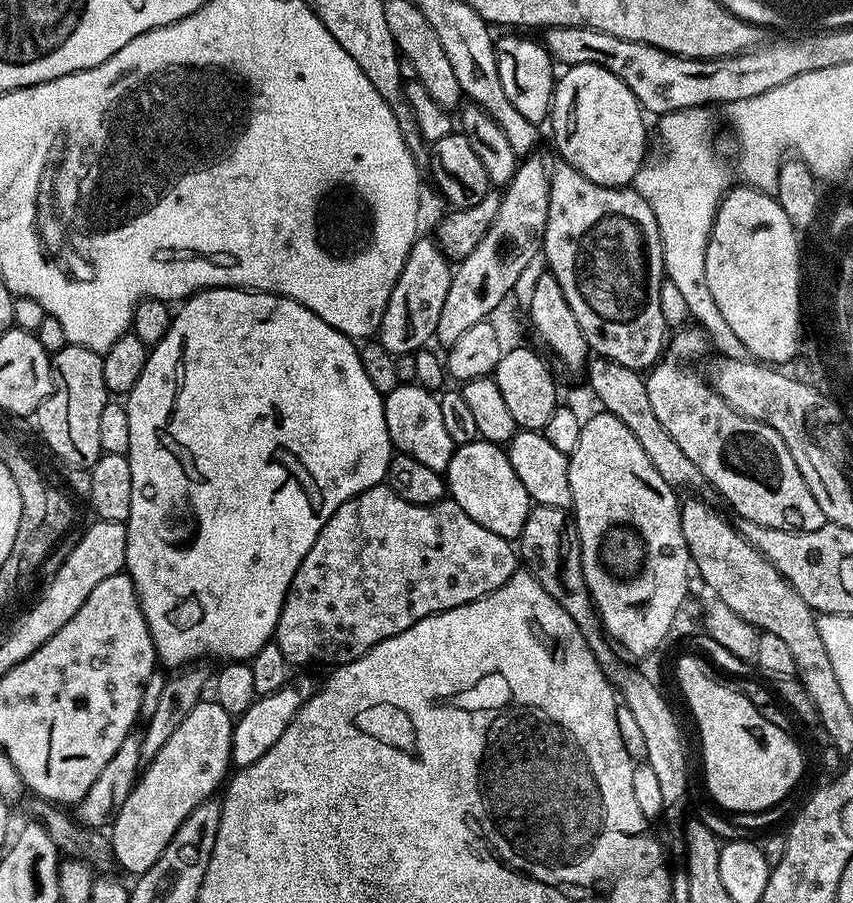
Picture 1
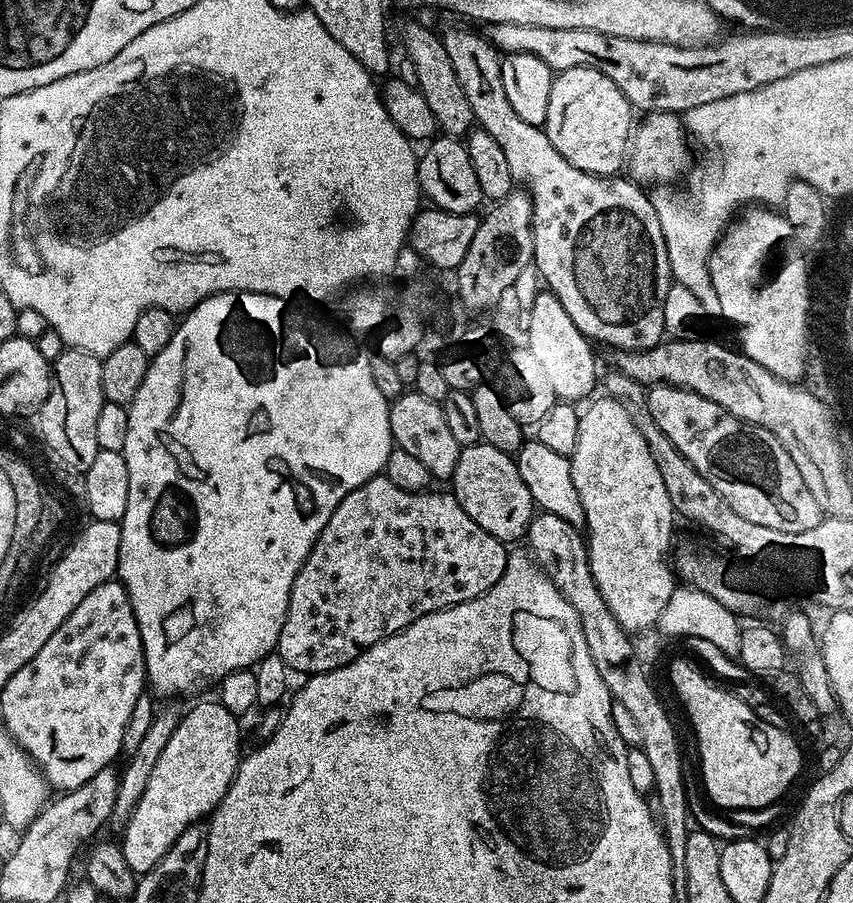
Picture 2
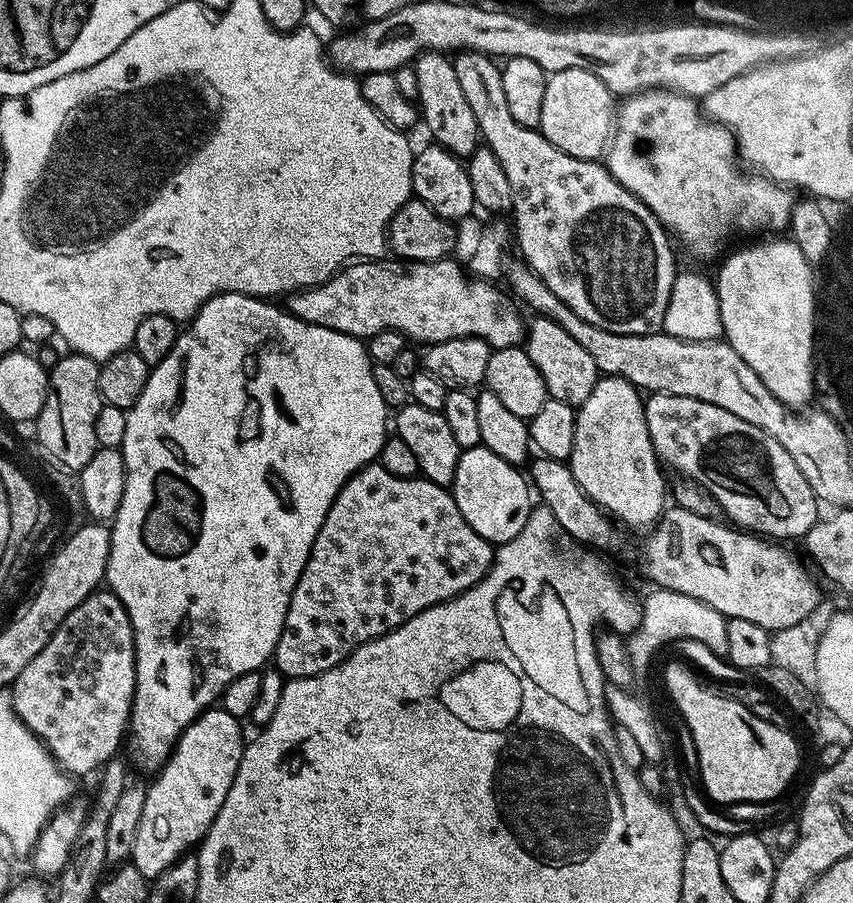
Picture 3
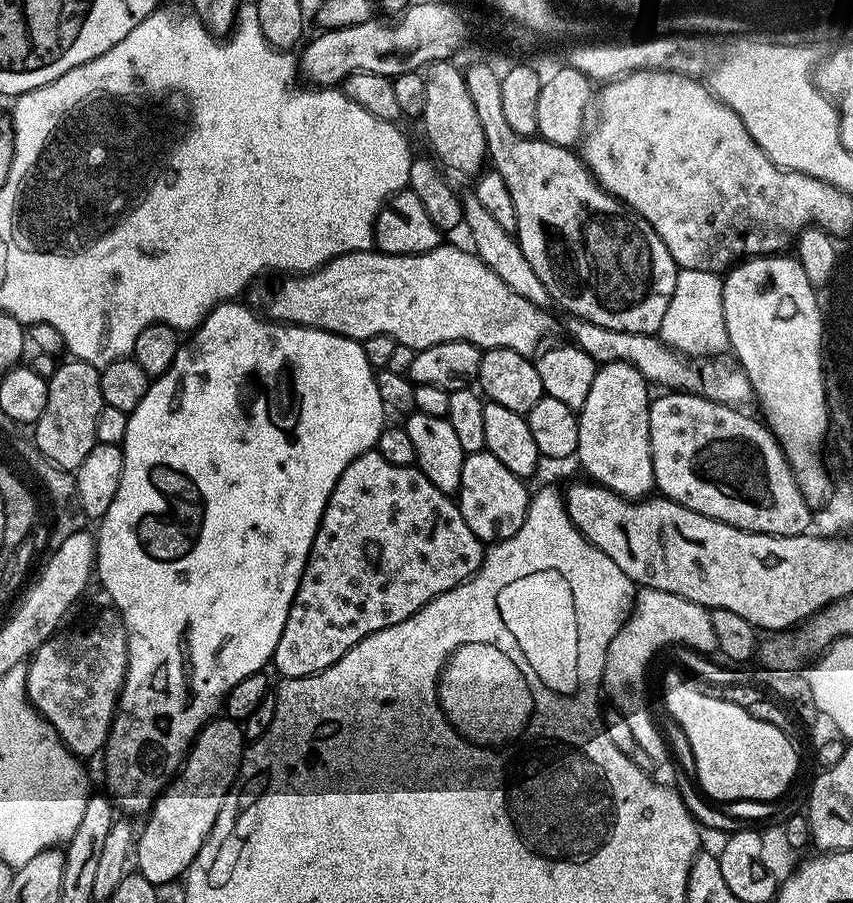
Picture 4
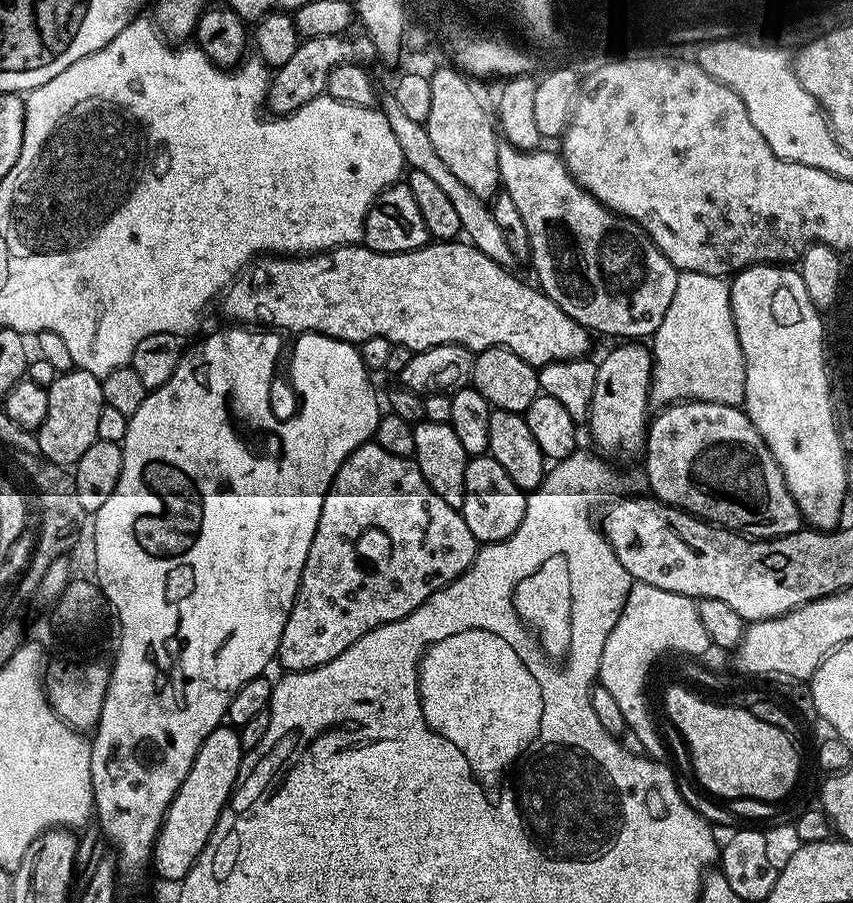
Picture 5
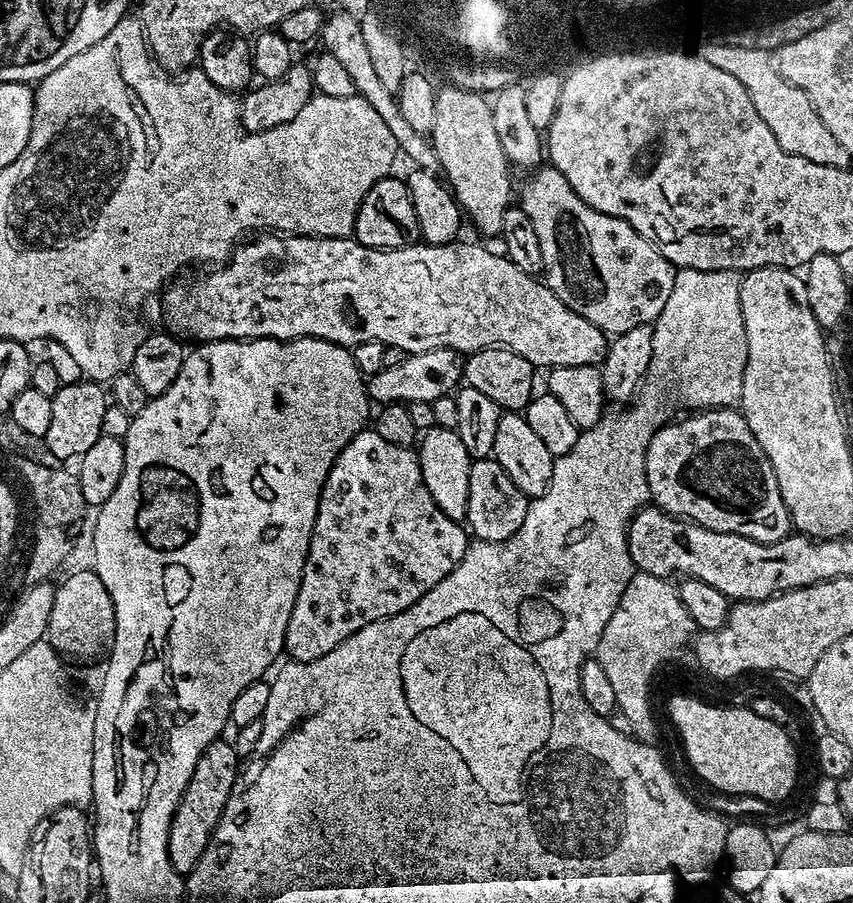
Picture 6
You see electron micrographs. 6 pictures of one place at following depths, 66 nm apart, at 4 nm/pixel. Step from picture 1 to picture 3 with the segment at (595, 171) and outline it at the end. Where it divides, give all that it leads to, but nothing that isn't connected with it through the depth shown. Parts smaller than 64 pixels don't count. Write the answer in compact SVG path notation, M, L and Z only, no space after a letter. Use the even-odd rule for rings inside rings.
M558 70L551 73L546 82L546 95L542 98L542 118L538 130L551 144L558 146L558 150L574 158L599 161L608 151L617 111L618 104L614 94L602 82L602 78L590 74L590 70Z

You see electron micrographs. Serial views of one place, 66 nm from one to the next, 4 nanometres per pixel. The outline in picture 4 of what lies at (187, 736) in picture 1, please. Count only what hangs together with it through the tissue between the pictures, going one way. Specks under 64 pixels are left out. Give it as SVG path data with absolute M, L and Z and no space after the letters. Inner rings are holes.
M227 718L209 720L192 741L180 771L156 797L147 813L148 821L136 837L136 871L147 882L157 886L174 884L187 873L194 858L198 858L198 850L210 838L210 830L214 830L218 810L222 810L222 802L240 772L245 751L243 727Z

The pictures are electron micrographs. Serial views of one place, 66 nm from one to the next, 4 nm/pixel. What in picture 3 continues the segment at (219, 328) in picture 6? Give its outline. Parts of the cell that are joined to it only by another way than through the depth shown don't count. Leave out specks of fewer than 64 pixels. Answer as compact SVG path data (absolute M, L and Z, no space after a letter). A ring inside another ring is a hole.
M377 258L352 262L341 268L325 284L291 293L287 297L286 308L300 320L338 330L347 336L367 338L377 336L379 332L401 332L409 341L417 340L412 342L420 346L446 342L450 338L477 336L494 350L517 347L526 336L526 320L520 317L521 309L517 301L507 291L499 292L495 283L470 278L469 273L461 265L460 269L454 261L449 258L434 262L414 260L404 263L396 258Z

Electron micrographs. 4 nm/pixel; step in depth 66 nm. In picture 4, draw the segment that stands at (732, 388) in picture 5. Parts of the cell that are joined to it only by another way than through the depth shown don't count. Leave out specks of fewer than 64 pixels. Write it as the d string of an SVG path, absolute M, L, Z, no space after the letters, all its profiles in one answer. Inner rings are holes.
M681 268L676 274L674 294L658 333L667 348L688 358L716 358L729 351L726 318L722 306L724 281L715 272Z

